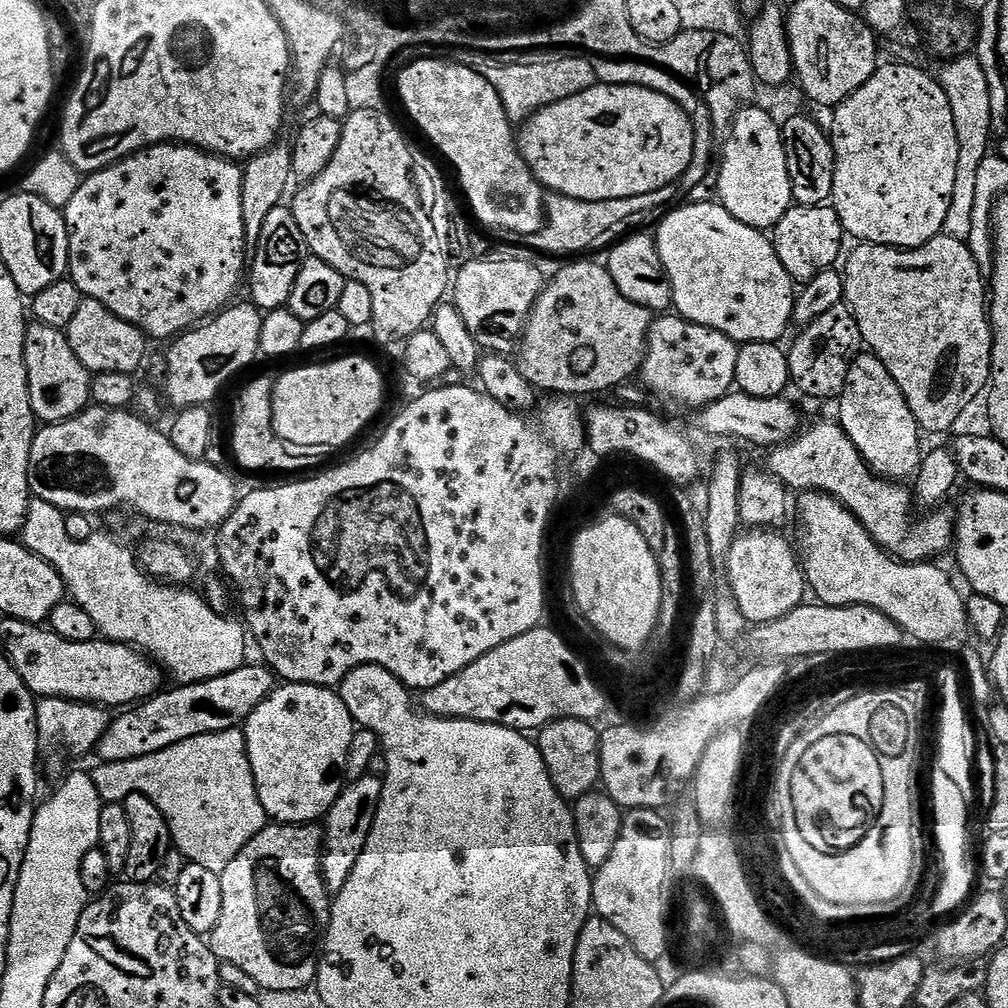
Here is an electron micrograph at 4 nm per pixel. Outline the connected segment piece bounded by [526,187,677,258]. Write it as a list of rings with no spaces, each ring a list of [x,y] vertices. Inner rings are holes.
[[[675,187],[663,188],[662,190],[654,190],[654,194],[638,194],[638,198],[618,198],[620,204],[604,204],[603,202],[586,202],[585,200],[575,200],[569,196],[557,196],[548,194],[544,197],[545,214],[547,220],[544,227],[537,233],[532,233],[526,238],[526,244],[529,244],[536,252],[549,252],[552,256],[568,256],[564,258],[572,258],[577,254],[584,254],[587,248],[592,248],[607,232],[615,230],[619,224],[624,224],[627,220],[632,220],[635,216],[644,216],[647,212],[652,212],[655,208],[660,208],[663,204],[671,205],[672,199],[676,196],[677,189]]]

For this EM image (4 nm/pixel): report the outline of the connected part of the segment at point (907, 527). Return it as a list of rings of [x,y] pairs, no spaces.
[[[835,419],[820,420],[817,424],[812,424],[803,429],[799,434],[792,437],[787,444],[781,444],[769,451],[767,471],[771,472],[776,479],[786,485],[789,489],[801,492],[824,492],[828,496],[833,496],[874,538],[874,542],[879,548],[891,554],[897,561],[905,564],[923,564],[931,561],[932,556],[940,556],[944,551],[951,549],[954,544],[954,516],[950,511],[932,510],[921,518],[917,524],[912,524],[912,512],[914,513],[914,496],[911,491],[904,489],[903,483],[895,480],[885,480],[883,476],[877,476],[872,471],[872,467],[858,454],[854,442],[844,432],[844,427]]]

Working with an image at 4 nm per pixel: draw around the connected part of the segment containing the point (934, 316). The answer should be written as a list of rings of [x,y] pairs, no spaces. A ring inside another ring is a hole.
[[[943,234],[934,237],[930,243],[922,245],[920,248],[887,248],[881,244],[865,244],[863,242],[857,243],[855,247],[856,249],[849,254],[848,261],[846,261],[847,256],[843,261],[845,264],[844,268],[842,267],[842,275],[844,278],[844,300],[858,322],[861,341],[867,347],[869,344],[872,347],[869,348],[871,355],[878,357],[882,366],[886,366],[886,370],[890,370],[890,378],[894,378],[894,382],[898,382],[898,390],[902,390],[902,394],[910,406],[910,414],[914,414],[921,429],[925,433],[944,431],[947,433],[957,421],[958,414],[973,401],[973,397],[981,392],[982,387],[990,384],[992,378],[992,322],[990,319],[990,300],[986,295],[985,273],[981,271],[978,263],[974,260],[974,255],[971,254],[965,241]]]

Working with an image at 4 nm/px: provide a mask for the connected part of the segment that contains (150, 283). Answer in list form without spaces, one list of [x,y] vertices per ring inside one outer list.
[[[153,144],[151,148],[142,148],[133,152],[124,160],[103,168],[97,172],[87,173],[81,179],[74,198],[62,210],[68,227],[68,276],[78,286],[78,290],[90,300],[102,302],[106,310],[118,314],[126,322],[138,326],[145,336],[153,341],[171,341],[173,338],[197,327],[218,312],[224,311],[237,299],[236,291],[246,276],[246,256],[244,251],[249,247],[246,242],[246,226],[242,222],[242,178],[243,167],[227,156],[213,156],[202,148],[190,144]]]

